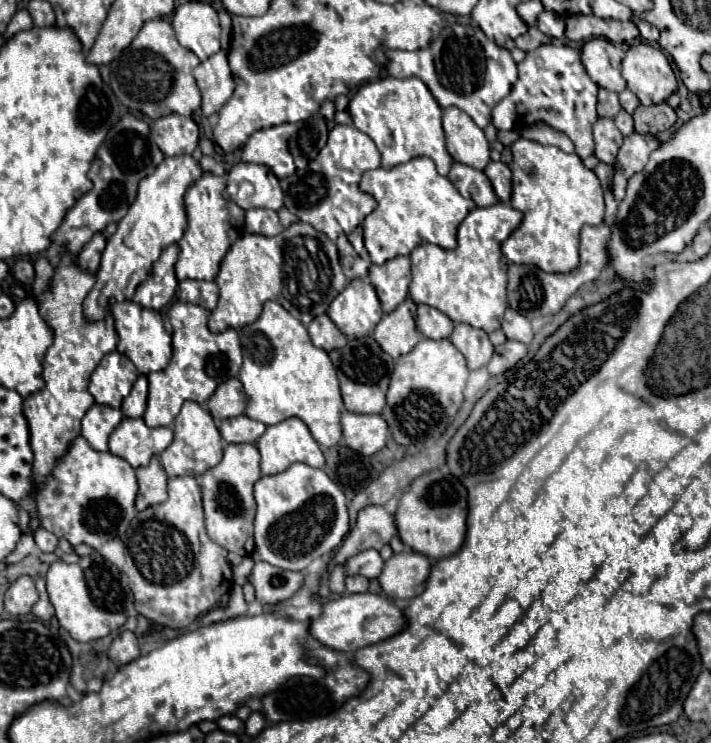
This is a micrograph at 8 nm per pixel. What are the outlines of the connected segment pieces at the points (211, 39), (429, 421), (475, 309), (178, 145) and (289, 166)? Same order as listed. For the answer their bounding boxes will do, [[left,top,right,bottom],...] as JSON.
[[173,2,219,60],[381,340,469,446],[409,202,523,332],[151,114,199,156],[241,123,295,180]]

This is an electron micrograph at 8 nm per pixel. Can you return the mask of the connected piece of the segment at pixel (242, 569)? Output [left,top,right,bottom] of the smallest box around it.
[233,556,255,586]

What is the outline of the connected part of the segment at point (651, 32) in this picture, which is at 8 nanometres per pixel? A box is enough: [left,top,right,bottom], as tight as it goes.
[637,20,659,42]

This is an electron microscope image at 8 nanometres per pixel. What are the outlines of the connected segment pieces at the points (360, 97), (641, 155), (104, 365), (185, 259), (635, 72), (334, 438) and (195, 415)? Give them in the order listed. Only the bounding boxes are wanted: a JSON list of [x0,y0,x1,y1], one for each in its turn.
[[349,76,453,176],[612,132,661,202],[89,352,137,408],[175,174,245,280],[623,42,677,106],[239,302,345,448],[159,402,223,478]]

